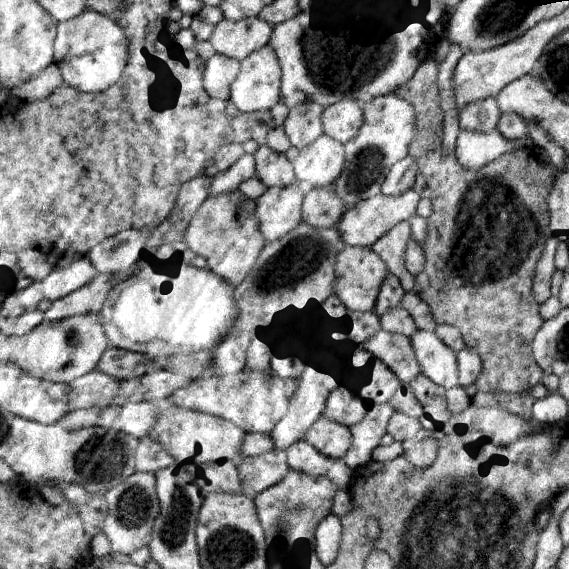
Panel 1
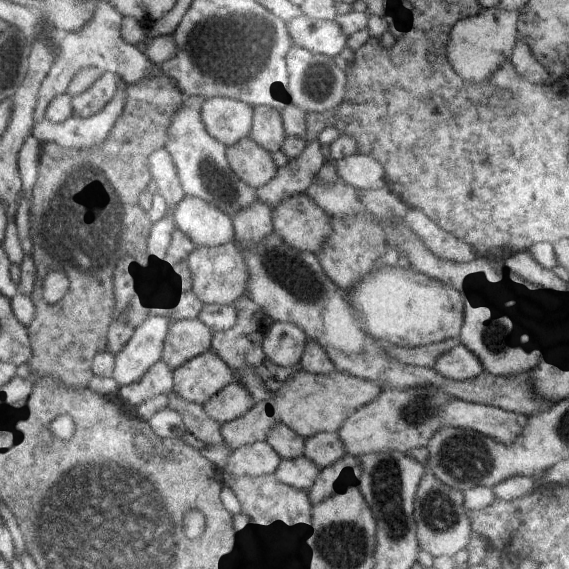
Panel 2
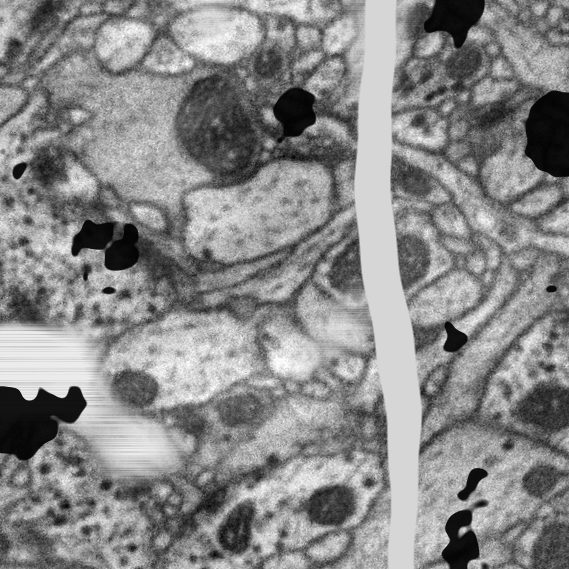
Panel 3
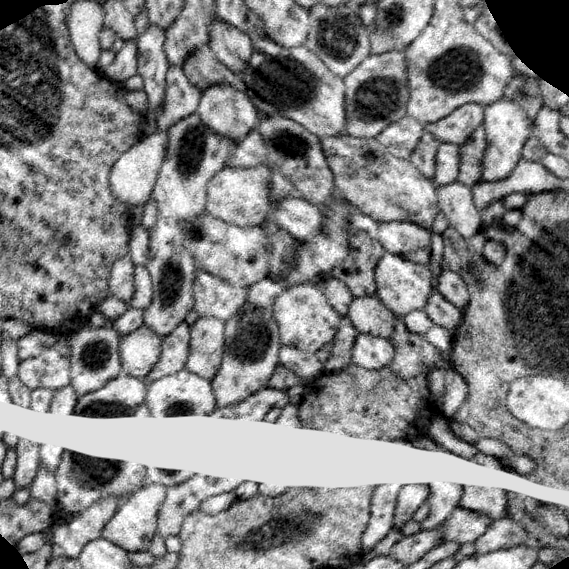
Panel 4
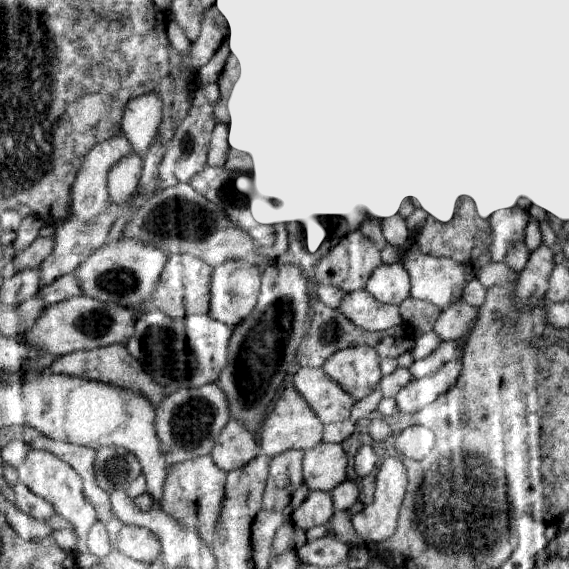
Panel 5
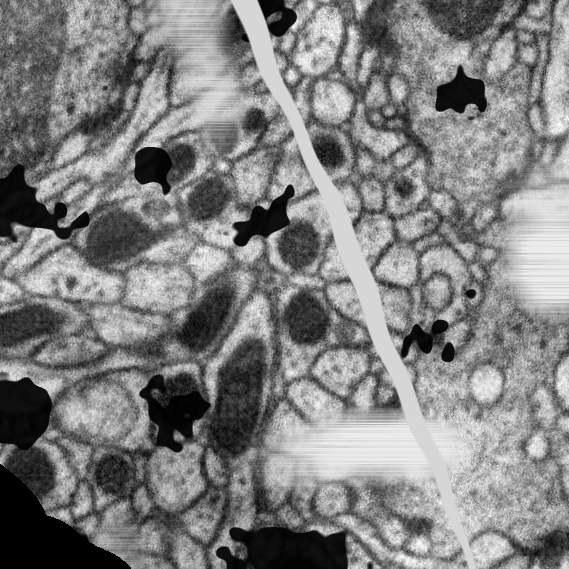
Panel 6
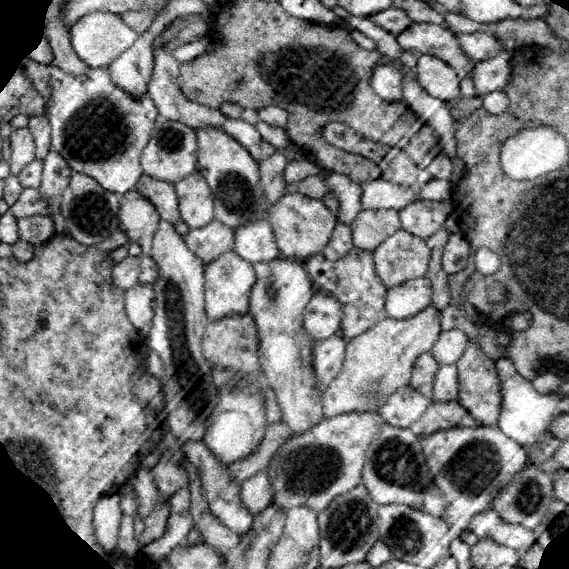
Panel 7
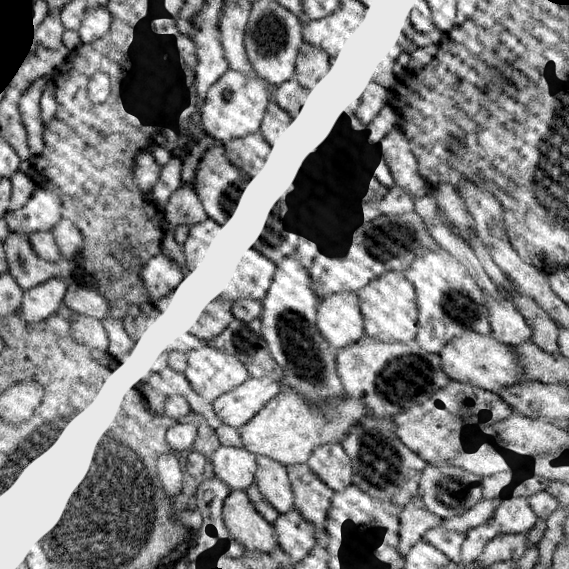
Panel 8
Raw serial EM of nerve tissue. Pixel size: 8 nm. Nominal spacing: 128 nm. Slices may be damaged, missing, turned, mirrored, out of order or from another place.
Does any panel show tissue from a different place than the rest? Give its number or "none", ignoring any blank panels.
3

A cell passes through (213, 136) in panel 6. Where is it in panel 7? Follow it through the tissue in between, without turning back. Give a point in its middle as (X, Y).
(180, 324)

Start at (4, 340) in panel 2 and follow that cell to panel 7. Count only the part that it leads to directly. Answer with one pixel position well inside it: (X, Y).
(435, 38)

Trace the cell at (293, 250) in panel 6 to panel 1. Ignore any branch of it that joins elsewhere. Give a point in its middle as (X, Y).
(390, 128)

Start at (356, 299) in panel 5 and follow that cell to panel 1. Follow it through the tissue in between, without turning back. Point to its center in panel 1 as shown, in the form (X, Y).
(397, 351)

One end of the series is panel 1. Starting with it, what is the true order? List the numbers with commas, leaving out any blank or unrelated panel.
1, 2, 7, 4, 8, 5, 6

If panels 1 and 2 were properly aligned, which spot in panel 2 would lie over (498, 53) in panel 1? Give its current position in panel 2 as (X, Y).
(70, 53)

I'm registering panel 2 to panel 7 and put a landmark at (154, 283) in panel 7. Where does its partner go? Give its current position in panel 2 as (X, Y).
(347, 170)

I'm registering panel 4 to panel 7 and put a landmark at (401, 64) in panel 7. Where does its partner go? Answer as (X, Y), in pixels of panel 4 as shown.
(409, 516)

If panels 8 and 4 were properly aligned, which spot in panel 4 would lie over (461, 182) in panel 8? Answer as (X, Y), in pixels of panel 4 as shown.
(96, 198)

